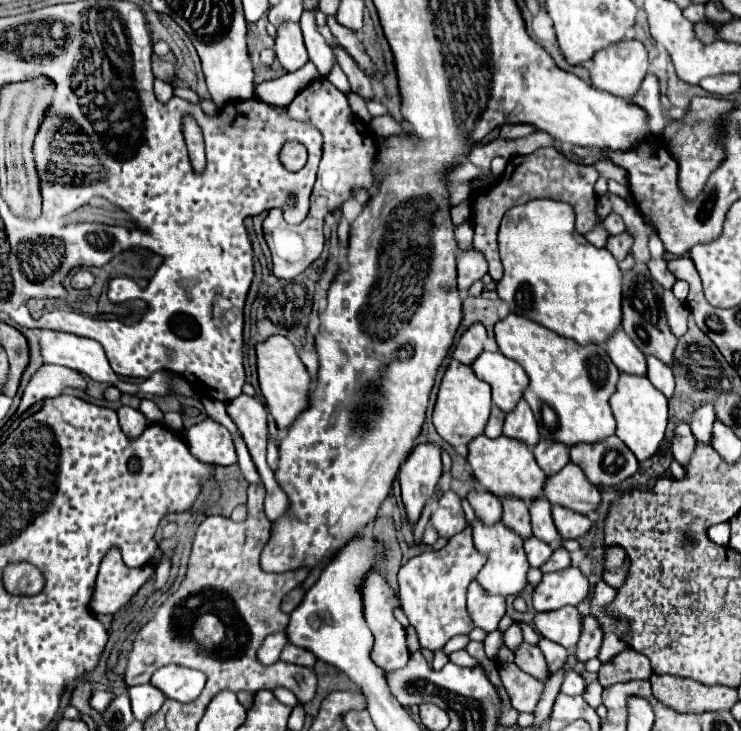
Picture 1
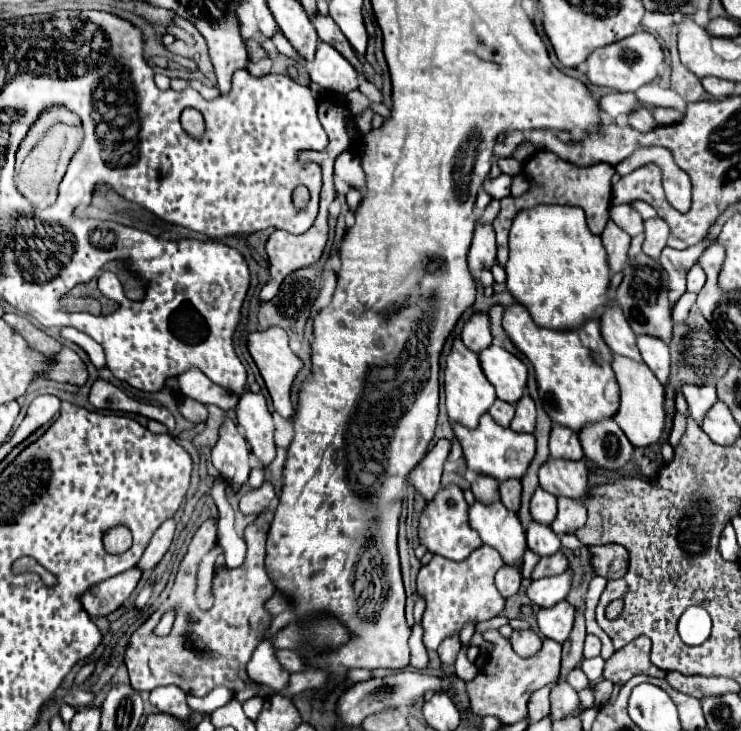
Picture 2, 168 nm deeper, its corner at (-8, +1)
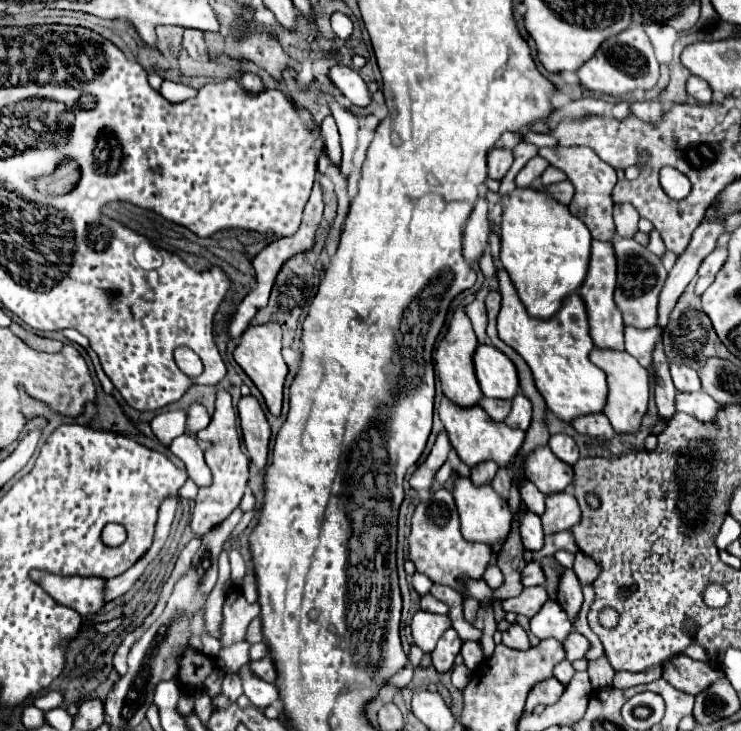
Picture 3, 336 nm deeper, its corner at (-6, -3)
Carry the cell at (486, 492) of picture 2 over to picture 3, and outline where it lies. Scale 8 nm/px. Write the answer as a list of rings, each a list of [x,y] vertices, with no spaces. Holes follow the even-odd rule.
[[[480,463],[476,469],[472,469],[472,475],[470,475],[470,481],[476,485],[476,487],[482,487],[482,485],[490,485],[494,475],[498,471],[498,465],[496,463]]]

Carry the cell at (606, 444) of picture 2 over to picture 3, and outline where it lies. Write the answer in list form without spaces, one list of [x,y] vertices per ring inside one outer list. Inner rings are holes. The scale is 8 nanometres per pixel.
[[[602,413],[588,415],[588,417],[582,417],[582,419],[574,419],[572,427],[582,435],[600,437],[600,439],[606,439],[606,441],[616,435],[616,431],[610,427],[610,421]]]

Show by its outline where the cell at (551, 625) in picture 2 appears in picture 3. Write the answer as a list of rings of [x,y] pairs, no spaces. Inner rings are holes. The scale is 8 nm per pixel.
[[[546,601],[542,611],[530,619],[530,629],[538,639],[554,637],[558,641],[564,641],[572,631],[572,623],[556,601]]]

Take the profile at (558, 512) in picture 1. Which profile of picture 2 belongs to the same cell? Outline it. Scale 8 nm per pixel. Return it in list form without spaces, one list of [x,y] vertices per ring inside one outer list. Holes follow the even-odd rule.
[[[558,497],[558,515],[552,521],[552,529],[556,535],[564,533],[574,533],[586,523],[586,507],[580,499],[568,499],[568,497]]]

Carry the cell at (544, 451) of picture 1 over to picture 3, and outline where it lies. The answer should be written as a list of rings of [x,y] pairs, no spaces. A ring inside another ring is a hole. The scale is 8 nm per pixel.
[[[556,433],[556,435],[552,435],[550,441],[548,441],[548,447],[550,447],[552,453],[554,453],[558,459],[562,459],[564,463],[576,465],[576,461],[578,461],[578,447],[576,447],[576,441],[574,441],[570,435],[566,435],[566,433]]]

